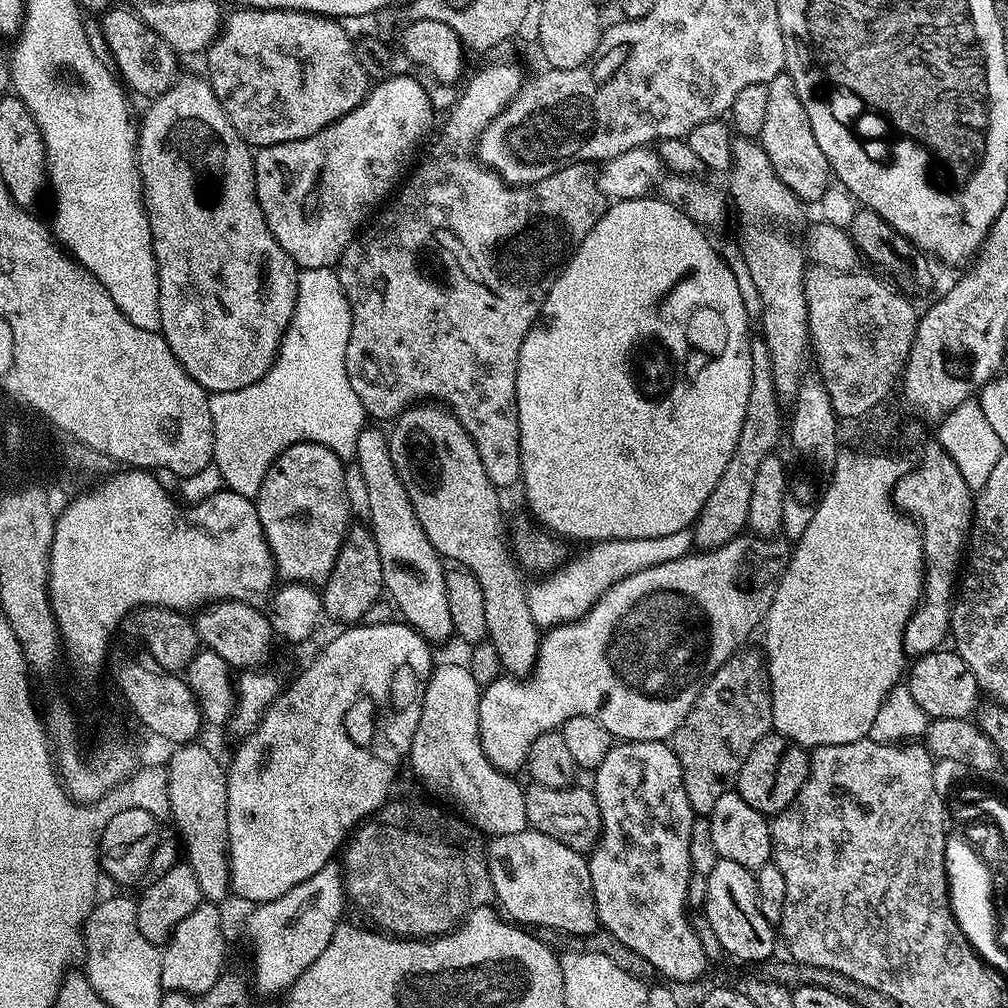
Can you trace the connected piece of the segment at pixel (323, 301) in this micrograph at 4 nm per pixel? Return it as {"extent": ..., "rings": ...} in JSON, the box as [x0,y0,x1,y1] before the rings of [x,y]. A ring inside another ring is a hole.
{"extent":[179,268,366,503],"rings":[[[305,268],[298,276],[296,309],[284,332],[280,351],[270,370],[256,384],[237,392],[222,392],[209,399],[214,446],[214,464],[179,481],[180,492],[187,503],[196,503],[212,497],[223,487],[234,494],[255,498],[273,462],[295,444],[325,444],[345,462],[356,459],[358,434],[366,427],[366,413],[358,394],[346,378],[346,346],[350,342],[352,311],[340,285],[339,275],[330,268]]]}

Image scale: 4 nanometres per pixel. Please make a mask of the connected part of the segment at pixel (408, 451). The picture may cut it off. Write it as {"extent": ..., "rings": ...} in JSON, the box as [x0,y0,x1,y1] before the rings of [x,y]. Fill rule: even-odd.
{"extent":[388,402,542,678],"rings":[[[436,402],[413,404],[395,417],[392,426],[388,432],[390,458],[394,462],[402,486],[406,486],[406,494],[410,498],[410,506],[414,506],[414,514],[418,514],[418,522],[426,538],[430,538],[430,546],[434,546],[434,550],[440,553],[445,561],[467,568],[474,574],[474,578],[478,578],[486,609],[487,643],[492,644],[494,650],[498,650],[501,669],[507,675],[513,678],[527,676],[536,664],[542,632],[531,617],[530,606],[527,605],[526,581],[520,577],[521,569],[510,551],[509,537],[508,540],[504,537],[504,512],[500,509],[501,493],[492,485],[490,478],[486,478],[482,458],[478,458],[478,450],[470,434],[466,434],[462,422],[458,422],[453,412]]]}

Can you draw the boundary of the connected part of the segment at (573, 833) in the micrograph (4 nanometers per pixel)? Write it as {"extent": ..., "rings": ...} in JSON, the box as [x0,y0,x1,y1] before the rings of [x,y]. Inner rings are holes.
{"extent":[523,783,600,854],"rings":[[[529,783],[523,789],[527,827],[533,832],[541,832],[578,853],[584,854],[595,848],[600,839],[600,811],[596,793],[591,787],[551,788],[541,784]]]}

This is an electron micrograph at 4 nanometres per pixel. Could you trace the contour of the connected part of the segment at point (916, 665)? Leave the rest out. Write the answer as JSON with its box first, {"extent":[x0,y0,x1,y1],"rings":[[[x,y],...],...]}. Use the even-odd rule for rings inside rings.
{"extent":[906,650,982,720],"rings":[[[954,650],[944,651],[927,652],[925,656],[915,657],[906,672],[906,685],[911,697],[932,720],[942,718],[963,720],[977,711],[982,689],[974,678],[970,666],[962,662],[960,655]]]}

